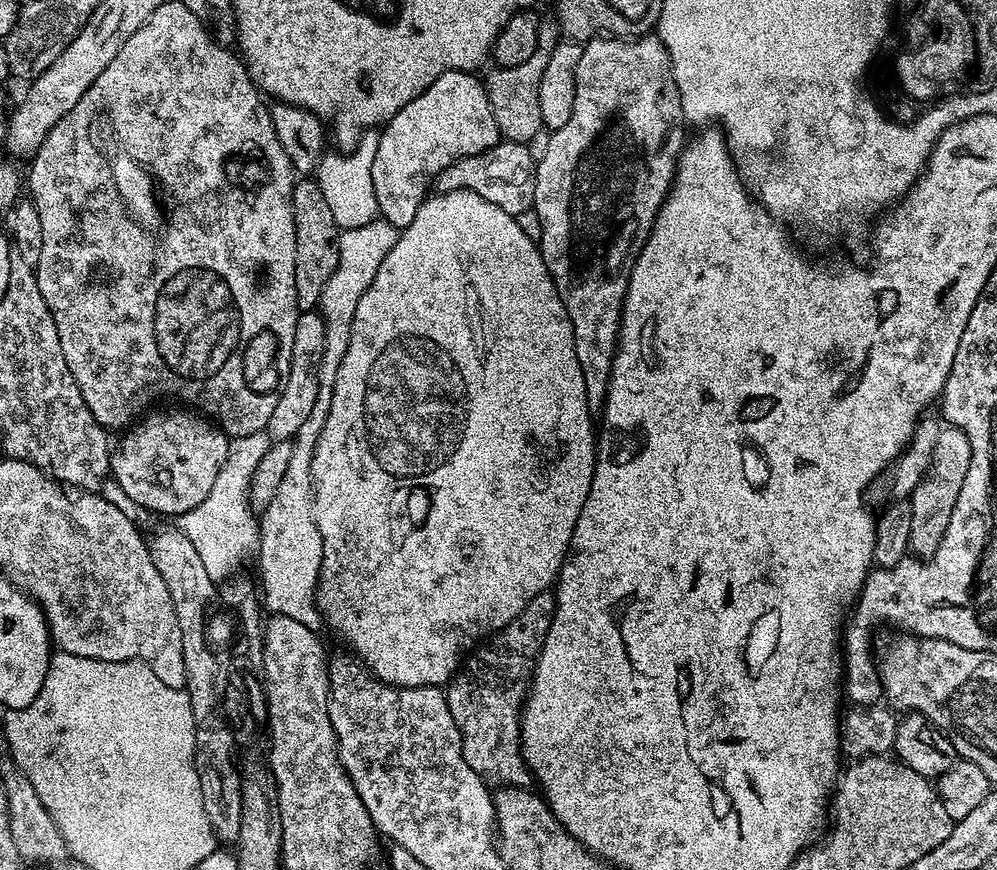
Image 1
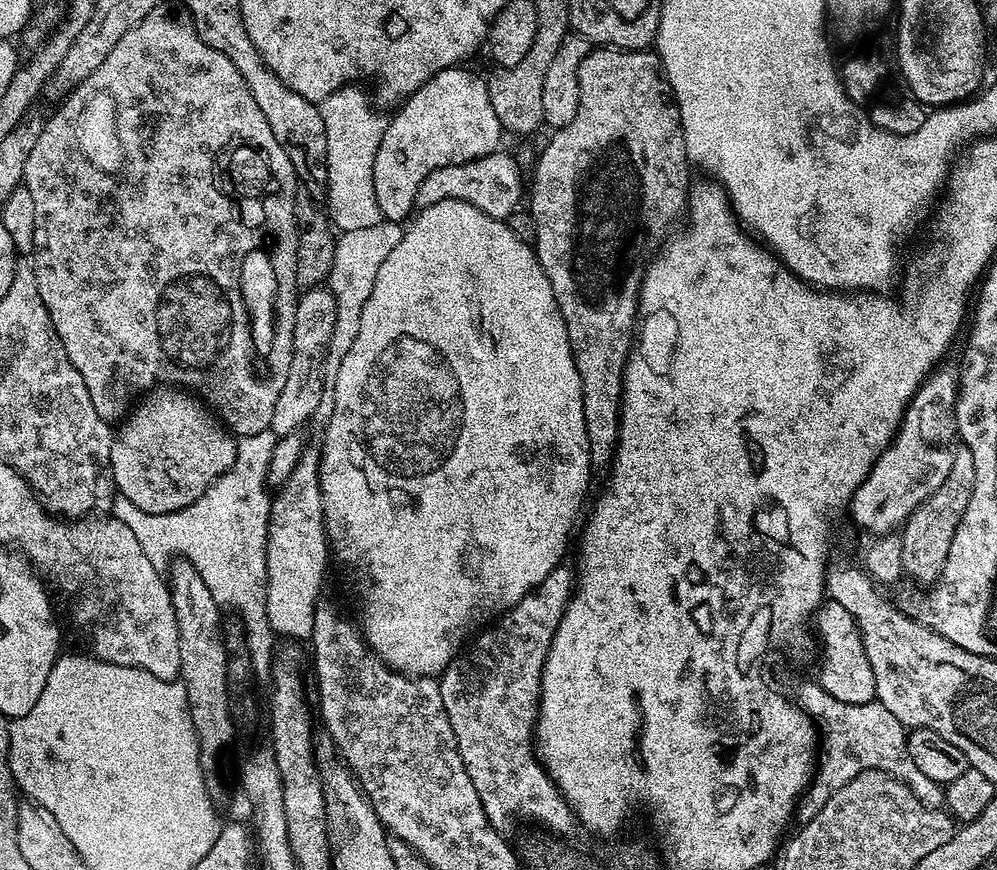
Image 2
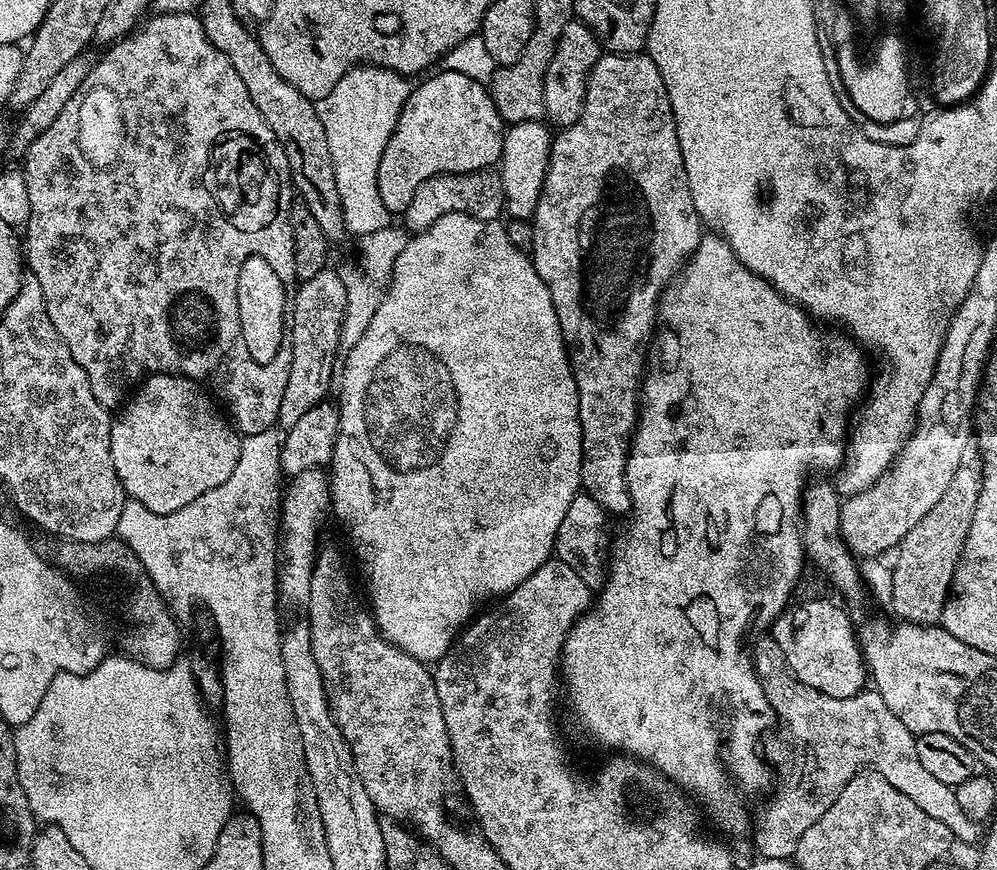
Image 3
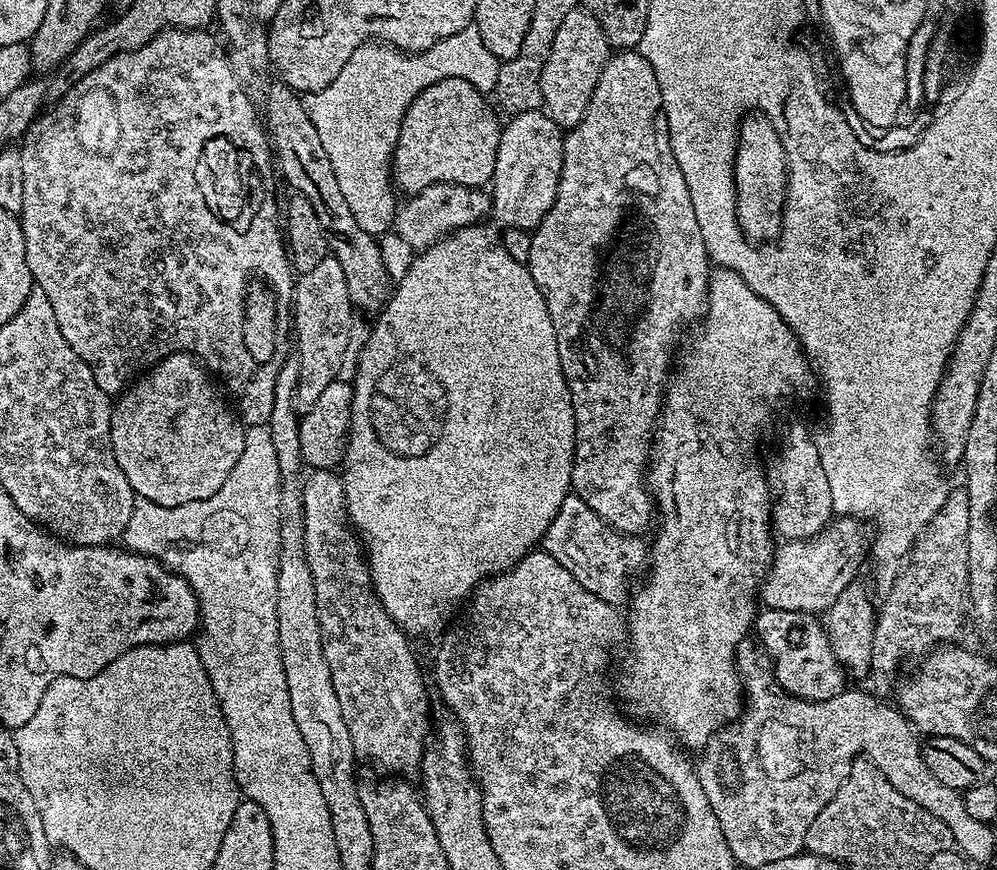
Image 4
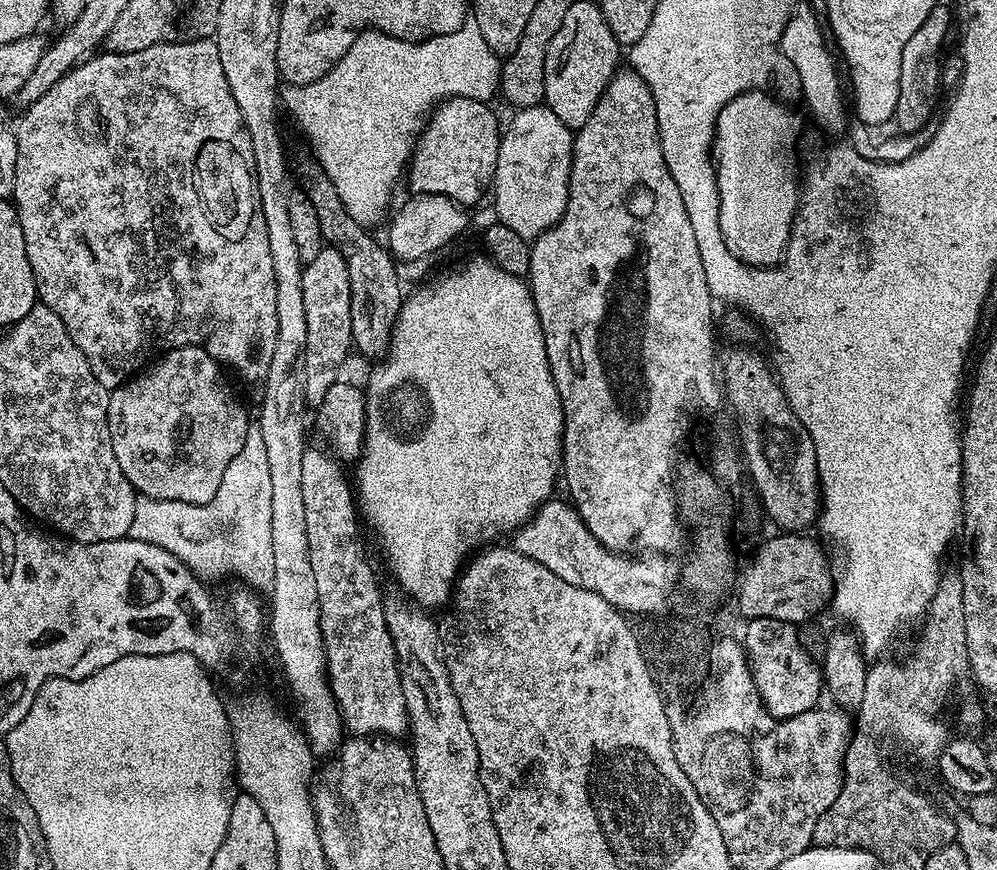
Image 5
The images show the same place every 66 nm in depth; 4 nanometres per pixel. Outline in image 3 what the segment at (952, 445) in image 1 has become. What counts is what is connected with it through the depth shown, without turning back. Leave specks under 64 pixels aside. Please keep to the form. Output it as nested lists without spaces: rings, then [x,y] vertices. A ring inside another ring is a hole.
[[[965,466],[954,474],[950,486],[942,498],[902,538],[895,549],[896,564],[892,569],[892,612],[901,621],[910,624],[932,626],[939,621],[940,612],[952,590],[952,579],[964,549],[964,540],[970,534],[970,522],[974,518],[974,506],[978,506],[981,473]]]

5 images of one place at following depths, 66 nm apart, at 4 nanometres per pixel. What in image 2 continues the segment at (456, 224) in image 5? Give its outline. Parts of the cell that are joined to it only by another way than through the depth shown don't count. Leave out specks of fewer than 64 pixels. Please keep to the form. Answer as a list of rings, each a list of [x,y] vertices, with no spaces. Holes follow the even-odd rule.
[[[504,150],[491,152],[477,160],[465,164],[442,166],[426,178],[422,178],[422,186],[418,186],[416,203],[420,208],[434,206],[443,200],[465,200],[470,206],[478,206],[482,214],[490,214],[490,218],[507,221],[511,212],[521,207],[520,195],[526,192],[526,184],[520,181],[520,168],[512,156],[507,156]]]

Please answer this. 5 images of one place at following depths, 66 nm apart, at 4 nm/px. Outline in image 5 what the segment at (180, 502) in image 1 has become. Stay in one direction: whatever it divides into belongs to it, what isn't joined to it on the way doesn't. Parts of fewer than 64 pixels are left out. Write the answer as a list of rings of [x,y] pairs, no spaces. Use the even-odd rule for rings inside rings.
[[[161,355],[152,363],[135,378],[121,384],[119,388],[111,389],[108,398],[108,425],[114,458],[118,458],[122,474],[126,474],[139,495],[155,500],[205,504],[214,498],[214,494],[218,494],[226,466],[238,458],[238,450],[242,450],[246,442],[250,427],[248,412],[244,409],[243,402],[236,397],[235,390],[228,385],[221,365],[214,358],[192,362],[167,360]]]

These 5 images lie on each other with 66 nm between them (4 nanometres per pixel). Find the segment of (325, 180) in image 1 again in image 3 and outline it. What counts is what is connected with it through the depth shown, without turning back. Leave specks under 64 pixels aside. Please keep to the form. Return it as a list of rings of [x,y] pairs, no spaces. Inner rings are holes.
[[[361,63],[342,74],[326,98],[315,101],[334,162],[338,198],[342,198],[342,218],[353,237],[374,234],[374,230],[389,227],[390,213],[378,194],[378,162],[382,162],[382,150],[386,150],[386,142],[390,142],[390,134],[394,134],[402,106],[410,98],[413,87],[409,77],[388,68]]]

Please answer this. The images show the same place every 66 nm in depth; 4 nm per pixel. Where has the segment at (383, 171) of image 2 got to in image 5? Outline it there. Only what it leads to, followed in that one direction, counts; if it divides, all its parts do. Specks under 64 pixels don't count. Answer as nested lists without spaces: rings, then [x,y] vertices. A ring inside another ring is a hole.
[[[449,96],[429,115],[412,149],[410,163],[406,169],[406,184],[408,180],[413,193],[438,194],[450,198],[461,206],[476,204],[483,196],[485,199],[496,173],[502,131],[502,124],[496,121],[495,114],[488,107],[489,105],[482,100],[465,96]]]

